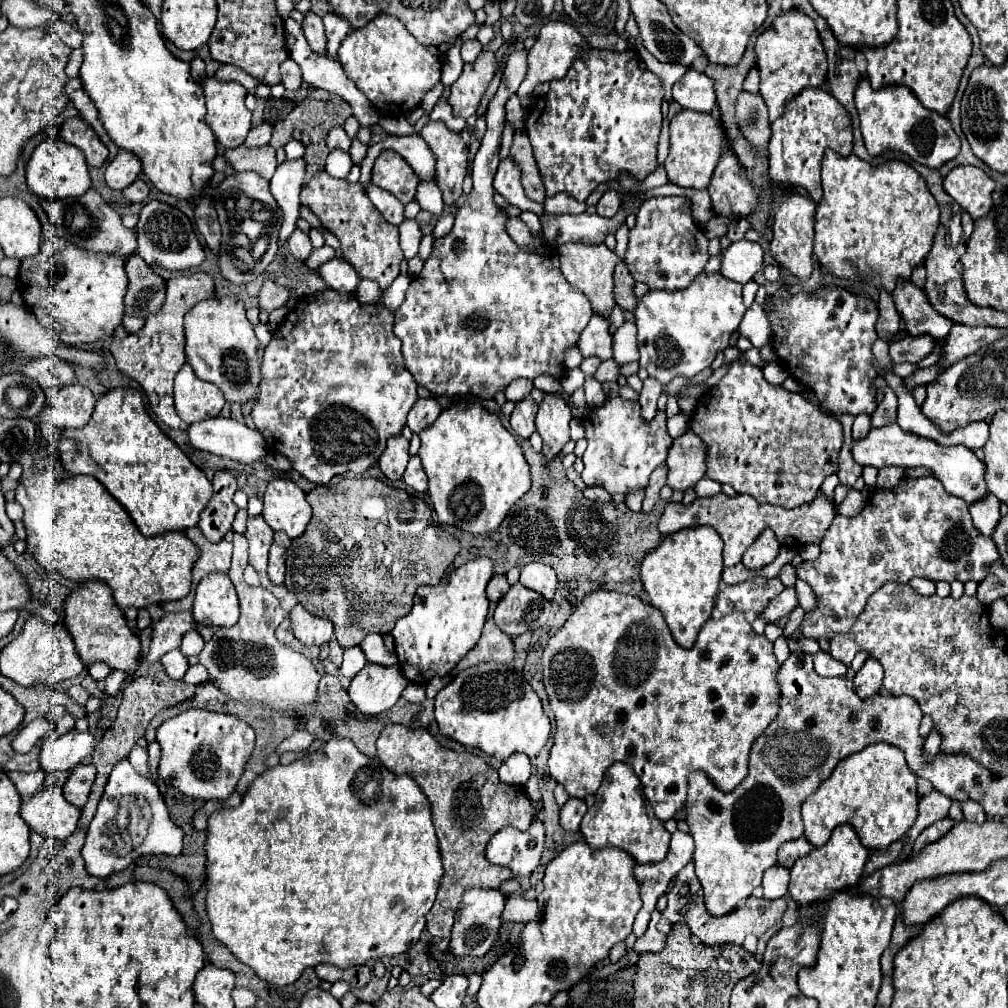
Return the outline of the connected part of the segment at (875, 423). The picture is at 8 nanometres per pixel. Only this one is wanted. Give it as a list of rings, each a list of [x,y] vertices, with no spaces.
[[[878,375],[874,382],[876,388],[884,388],[884,399],[878,407],[876,412],[872,414],[872,428],[882,428],[882,426],[888,426],[888,424],[894,424],[897,420],[897,408],[898,400],[896,394],[892,392],[889,386],[885,385],[885,380],[882,376]]]

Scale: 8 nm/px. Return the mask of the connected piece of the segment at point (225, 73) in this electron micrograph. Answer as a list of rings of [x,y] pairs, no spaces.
[[[223,64],[214,74],[214,79],[221,82],[236,81],[242,84],[247,90],[252,90],[256,87],[258,81],[244,72],[242,69],[229,64]]]

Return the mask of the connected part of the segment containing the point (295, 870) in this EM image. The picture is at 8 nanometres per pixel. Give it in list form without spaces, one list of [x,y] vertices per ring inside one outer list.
[[[330,740],[314,754],[306,758],[298,758],[286,766],[278,764],[262,772],[242,796],[242,804],[238,808],[224,808],[208,820],[208,834],[206,834],[206,872],[208,872],[208,896],[206,896],[206,910],[212,924],[214,936],[224,942],[240,962],[254,968],[254,972],[276,986],[288,986],[296,982],[302,972],[310,966],[318,964],[334,964],[338,968],[352,968],[362,966],[368,960],[378,960],[384,956],[398,956],[410,950],[418,940],[422,930],[426,928],[426,914],[430,912],[440,880],[444,876],[442,856],[438,850],[438,838],[430,818],[430,802],[414,782],[410,774],[396,776],[386,768],[380,768],[378,758],[364,756],[350,740]]]

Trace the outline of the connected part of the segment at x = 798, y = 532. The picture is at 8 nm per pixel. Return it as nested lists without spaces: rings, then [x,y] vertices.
[[[822,490],[818,492],[818,496],[812,502],[802,504],[802,506],[792,508],[792,510],[786,510],[786,508],[774,506],[774,504],[760,504],[748,494],[738,494],[738,496],[718,494],[718,496],[712,496],[712,498],[696,498],[690,506],[668,504],[664,508],[664,514],[662,514],[660,522],[658,522],[658,530],[662,534],[674,534],[674,532],[678,532],[682,528],[708,524],[724,540],[724,566],[736,566],[742,560],[742,554],[746,552],[746,548],[766,528],[774,530],[774,534],[776,534],[776,538],[778,538],[778,542],[782,546],[820,544],[824,534],[826,534],[826,530],[832,526],[834,516],[836,516],[834,500],[828,498]]]

